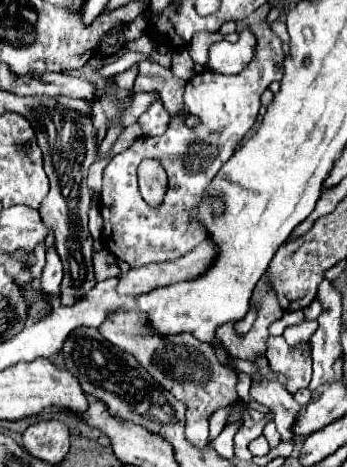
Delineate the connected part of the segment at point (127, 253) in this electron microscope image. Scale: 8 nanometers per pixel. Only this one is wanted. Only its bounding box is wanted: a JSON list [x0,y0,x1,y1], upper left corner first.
[100,19,284,267]

